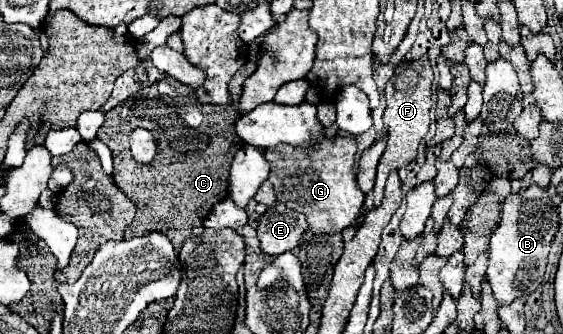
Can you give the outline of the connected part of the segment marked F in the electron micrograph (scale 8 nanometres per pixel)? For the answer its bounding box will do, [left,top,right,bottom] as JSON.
[373,59,433,207]

